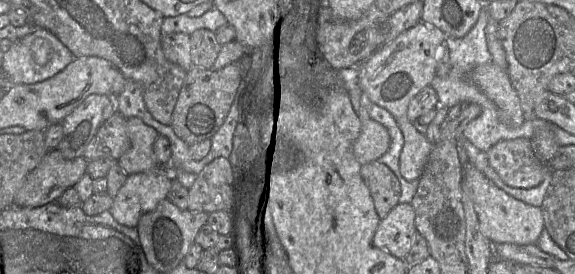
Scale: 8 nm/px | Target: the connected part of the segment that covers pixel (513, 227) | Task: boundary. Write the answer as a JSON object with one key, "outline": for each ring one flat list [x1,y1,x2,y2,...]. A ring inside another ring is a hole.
{"outline":[[469,161,464,165,464,181,473,193,473,201,481,231,493,245,500,243,518,245,537,243,544,229,544,216,541,208,526,204,507,194]]}

